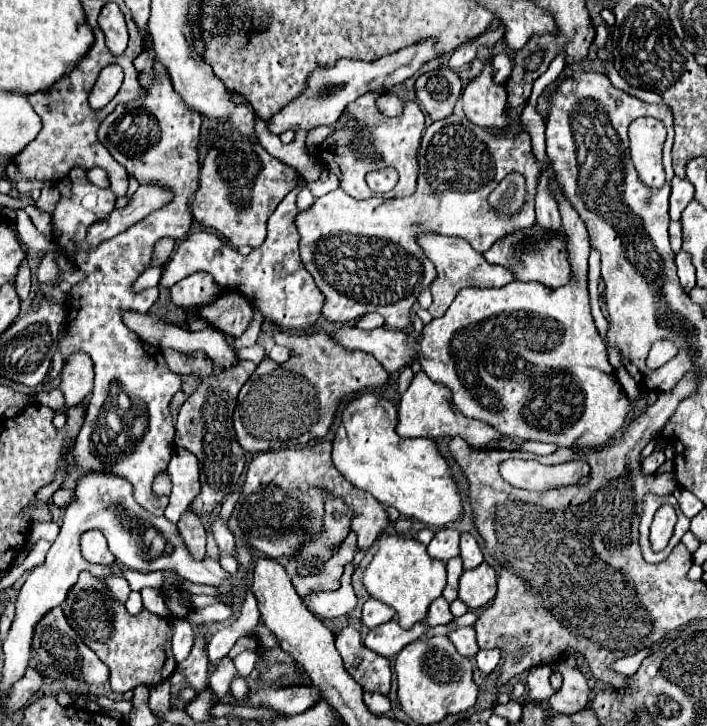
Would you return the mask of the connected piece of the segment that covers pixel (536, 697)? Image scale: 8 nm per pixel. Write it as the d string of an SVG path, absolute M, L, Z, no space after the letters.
M539 665L539 667L531 667L529 675L527 675L527 687L529 687L529 701L535 703L545 703L547 699L551 699L551 695L555 693L549 685L549 677L551 677L553 669L551 665Z

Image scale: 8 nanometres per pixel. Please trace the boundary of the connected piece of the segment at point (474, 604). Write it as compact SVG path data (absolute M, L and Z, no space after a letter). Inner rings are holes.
M481 563L477 569L463 571L459 579L459 599L471 609L479 611L493 601L497 593L497 575L493 567Z

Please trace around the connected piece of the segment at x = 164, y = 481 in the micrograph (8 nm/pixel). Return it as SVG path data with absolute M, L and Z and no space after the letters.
M167 473L157 475L157 479L155 479L155 483L153 483L153 491L155 491L157 495L169 495L169 493L171 493L171 479L169 479Z

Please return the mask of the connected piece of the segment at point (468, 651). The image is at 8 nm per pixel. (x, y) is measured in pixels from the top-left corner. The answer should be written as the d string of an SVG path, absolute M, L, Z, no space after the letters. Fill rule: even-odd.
M457 627L447 637L451 639L451 643L457 647L457 651L461 655L473 657L473 645L477 647L477 639L475 639L475 629L473 627Z

